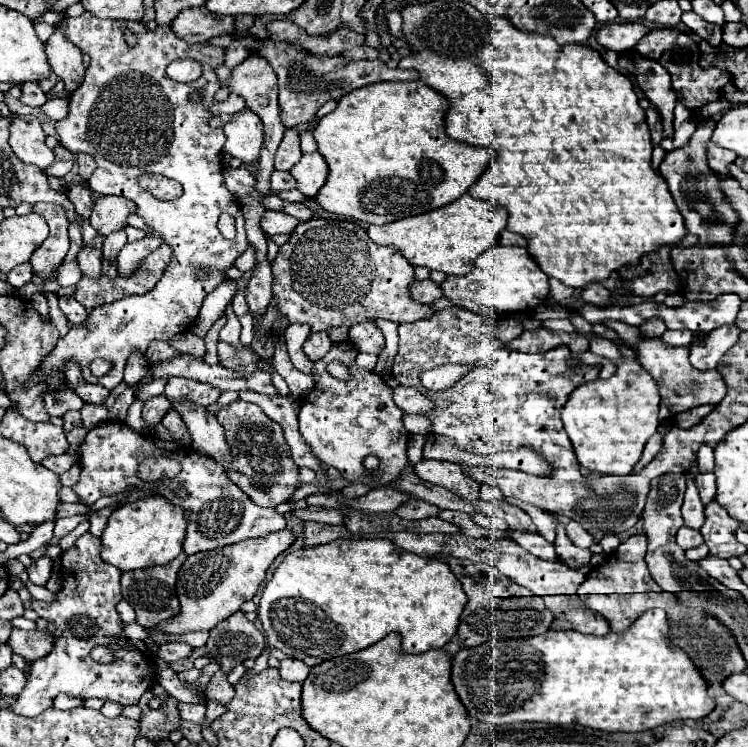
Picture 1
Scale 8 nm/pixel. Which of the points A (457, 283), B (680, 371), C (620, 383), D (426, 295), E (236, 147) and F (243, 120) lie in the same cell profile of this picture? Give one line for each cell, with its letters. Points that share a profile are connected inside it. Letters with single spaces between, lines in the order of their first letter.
A
B
C
D
E F

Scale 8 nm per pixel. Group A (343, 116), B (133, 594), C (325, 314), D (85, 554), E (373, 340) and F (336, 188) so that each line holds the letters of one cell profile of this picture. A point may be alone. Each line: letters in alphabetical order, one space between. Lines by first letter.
A F
B
C
D
E

